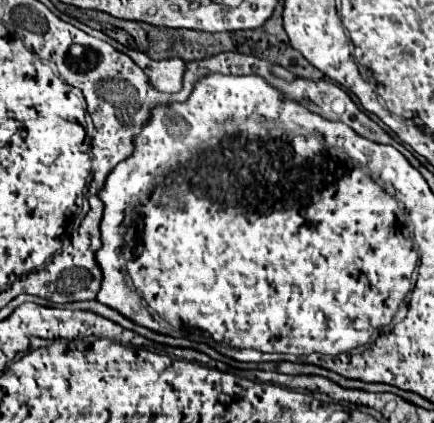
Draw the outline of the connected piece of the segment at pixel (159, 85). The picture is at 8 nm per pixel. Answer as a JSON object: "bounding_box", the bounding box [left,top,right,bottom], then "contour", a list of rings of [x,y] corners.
{"bounding_box":[127,50,185,94],"contour":[[[127,50],[129,58],[147,74],[149,84],[163,94],[177,94],[183,88],[183,68],[185,62],[179,58],[169,60],[151,60],[147,54],[139,50]]]}

